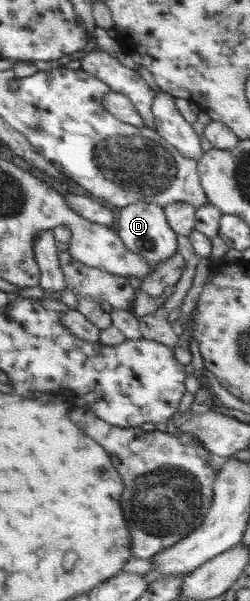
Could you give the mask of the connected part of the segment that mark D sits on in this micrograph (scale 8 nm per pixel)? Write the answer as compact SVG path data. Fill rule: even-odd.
M137 201L120 208L117 216L117 236L129 251L143 257L151 270L158 262L177 252L176 234L167 225L163 208L149 202Z

